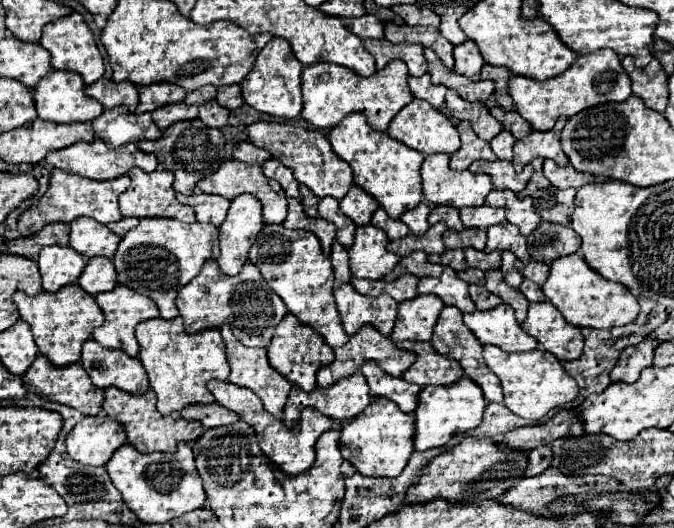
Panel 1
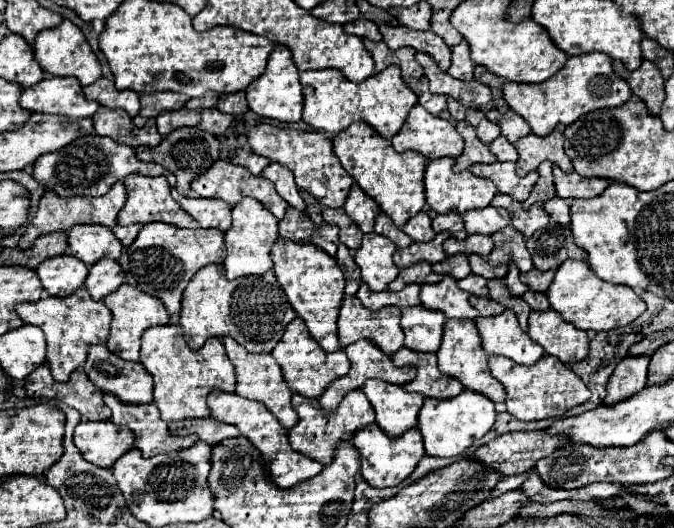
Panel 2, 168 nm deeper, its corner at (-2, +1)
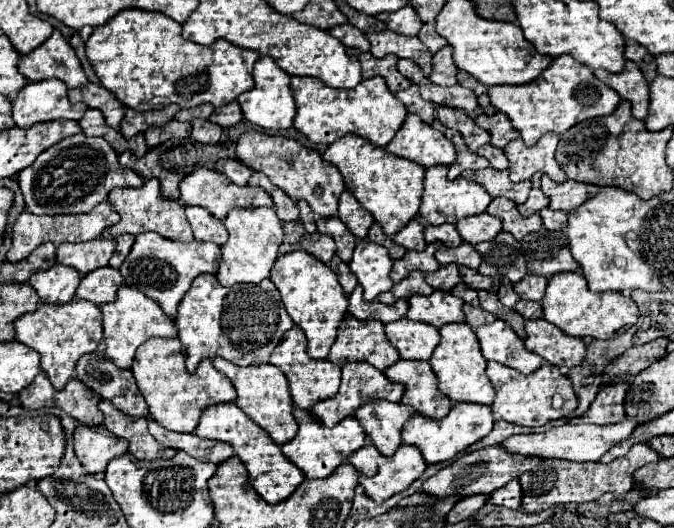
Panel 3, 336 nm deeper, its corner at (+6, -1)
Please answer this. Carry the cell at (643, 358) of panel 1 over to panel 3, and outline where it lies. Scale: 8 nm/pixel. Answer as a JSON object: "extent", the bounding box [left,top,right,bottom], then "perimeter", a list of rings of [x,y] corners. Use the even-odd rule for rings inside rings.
{"extent":[571,381,629,425],"perimeter":[[[617,381],[617,383],[611,383],[607,387],[601,387],[601,391],[597,393],[597,397],[591,403],[589,411],[583,417],[571,419],[571,423],[573,425],[579,425],[579,423],[613,425],[613,423],[625,419],[623,403],[625,403],[627,385],[629,385],[627,381]]]}

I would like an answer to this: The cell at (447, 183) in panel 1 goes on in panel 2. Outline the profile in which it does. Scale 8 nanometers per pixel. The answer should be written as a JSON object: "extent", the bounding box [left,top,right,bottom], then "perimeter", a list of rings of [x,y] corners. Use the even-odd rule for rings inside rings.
{"extent":[425,157,497,213],"perimeter":[[[441,157],[437,161],[429,161],[425,169],[425,191],[427,191],[427,203],[433,211],[437,213],[447,213],[447,211],[457,211],[465,213],[471,209],[483,209],[491,203],[491,199],[497,193],[497,187],[491,181],[485,181],[471,171],[461,171],[453,173],[453,159]]]}

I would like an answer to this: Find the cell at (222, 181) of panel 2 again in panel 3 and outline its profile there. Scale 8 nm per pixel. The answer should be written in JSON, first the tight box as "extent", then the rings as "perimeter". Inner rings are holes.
{"extent":[179,167,273,219],"perimeter":[[[195,167],[193,173],[189,173],[181,183],[179,183],[179,191],[181,191],[181,201],[183,205],[199,205],[205,207],[211,215],[215,215],[217,219],[225,219],[227,213],[233,207],[243,207],[243,209],[251,209],[251,207],[273,207],[273,199],[269,199],[269,195],[265,191],[261,191],[261,187],[237,187],[235,183],[229,183],[229,179],[225,179],[225,175],[205,169],[205,167]]]}

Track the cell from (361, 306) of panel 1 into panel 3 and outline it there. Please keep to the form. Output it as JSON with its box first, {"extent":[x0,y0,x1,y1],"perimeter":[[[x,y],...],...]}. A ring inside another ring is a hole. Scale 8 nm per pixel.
{"extent":[327,315,399,371],"perimeter":[[[345,315],[327,361],[339,367],[347,361],[365,361],[379,371],[385,371],[399,361],[399,355],[393,351],[383,323],[377,323],[375,319],[359,321],[353,315]]]}

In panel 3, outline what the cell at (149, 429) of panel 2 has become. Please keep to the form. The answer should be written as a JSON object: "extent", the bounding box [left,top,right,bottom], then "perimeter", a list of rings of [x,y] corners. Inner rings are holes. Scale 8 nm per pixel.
{"extent":[99,401,177,461],"perimeter":[[[101,401],[99,409],[105,415],[105,429],[109,429],[113,435],[129,441],[129,453],[135,455],[141,461],[153,461],[153,459],[171,459],[177,451],[161,447],[147,431],[145,417],[129,417],[117,411],[109,401]]]}

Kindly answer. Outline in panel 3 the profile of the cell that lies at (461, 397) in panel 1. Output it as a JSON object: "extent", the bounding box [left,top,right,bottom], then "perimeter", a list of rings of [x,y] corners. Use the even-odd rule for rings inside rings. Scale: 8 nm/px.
{"extent":[401,403,495,465],"perimeter":[[[455,403],[451,407],[451,413],[443,419],[427,419],[427,417],[415,413],[415,417],[411,417],[407,427],[403,429],[401,439],[405,445],[417,447],[429,465],[435,465],[435,463],[443,463],[443,461],[453,459],[457,453],[465,451],[469,445],[473,445],[479,439],[483,439],[485,435],[489,435],[493,429],[493,423],[495,423],[495,419],[493,419],[489,405]]]}

